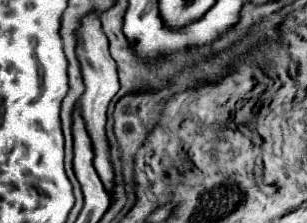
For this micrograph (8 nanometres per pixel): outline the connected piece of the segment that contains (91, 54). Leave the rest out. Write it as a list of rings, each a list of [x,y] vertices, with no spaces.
[[[87,16],[87,20],[83,20],[83,28],[81,28],[81,36],[79,36],[79,46],[77,46],[77,56],[83,68],[83,80],[85,80],[85,92],[79,98],[79,112],[81,118],[85,120],[87,126],[87,134],[91,138],[91,148],[93,148],[93,162],[95,162],[95,170],[99,174],[99,178],[103,180],[105,190],[113,198],[113,184],[115,184],[115,174],[113,174],[113,166],[111,166],[111,158],[109,158],[109,142],[107,142],[107,108],[111,98],[117,94],[119,90],[119,76],[117,76],[117,64],[109,54],[109,40],[101,30],[101,22],[99,16]]]

